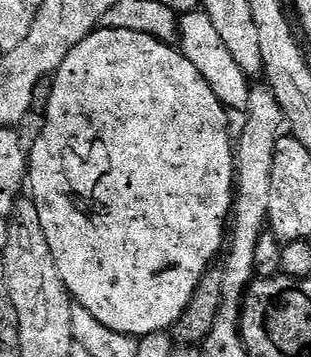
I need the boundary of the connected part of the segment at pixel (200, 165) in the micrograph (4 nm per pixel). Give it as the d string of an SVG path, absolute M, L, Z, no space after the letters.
M98 28L67 52L67 60L52 75L51 100L43 111L45 127L41 139L28 151L27 186L39 212L39 221L47 235L47 244L55 256L59 276L63 276L69 296L80 309L91 312L99 324L111 332L130 335L138 340L174 327L184 314L192 294L205 271L214 265L213 257L222 253L227 242L227 223L235 193L235 140L229 134L229 110L211 90L211 84L176 45L160 42L143 32Z

